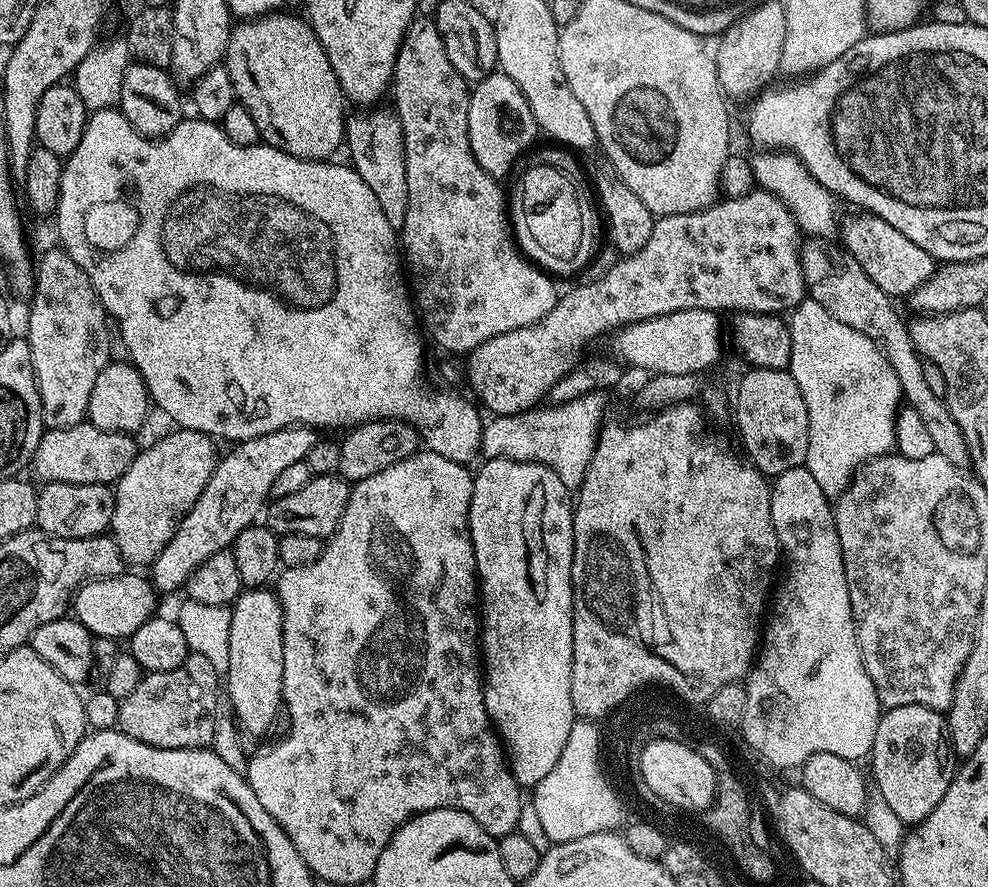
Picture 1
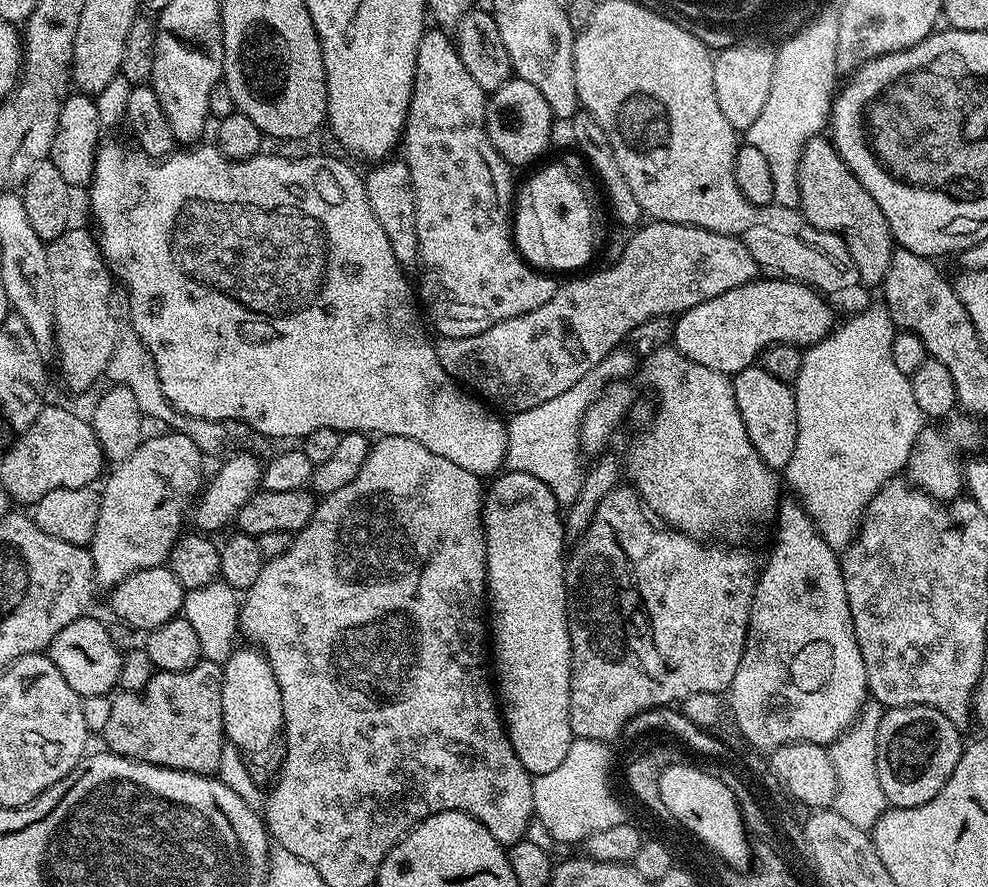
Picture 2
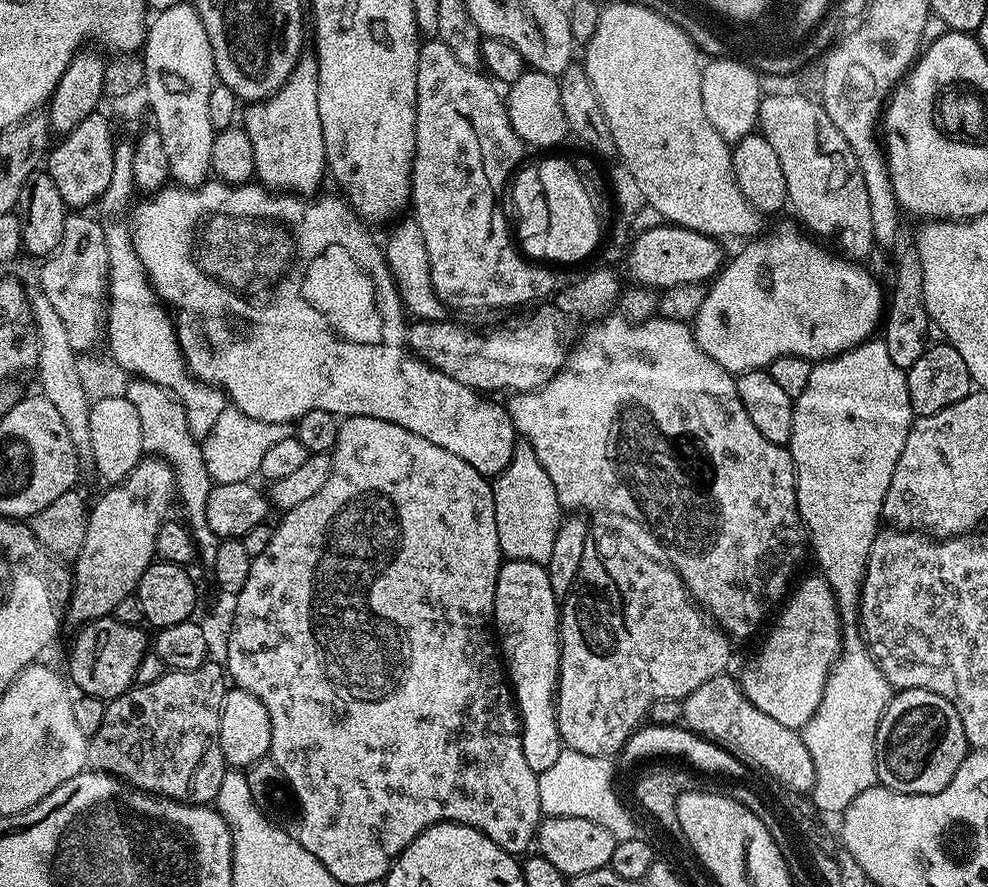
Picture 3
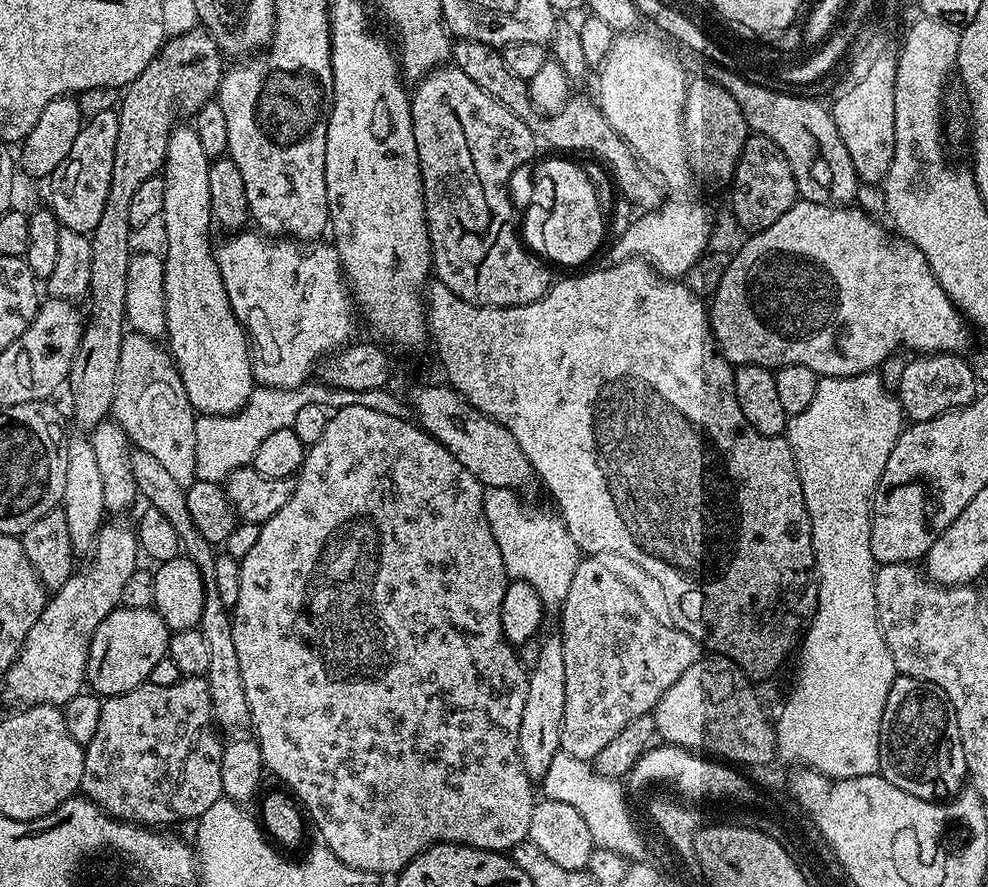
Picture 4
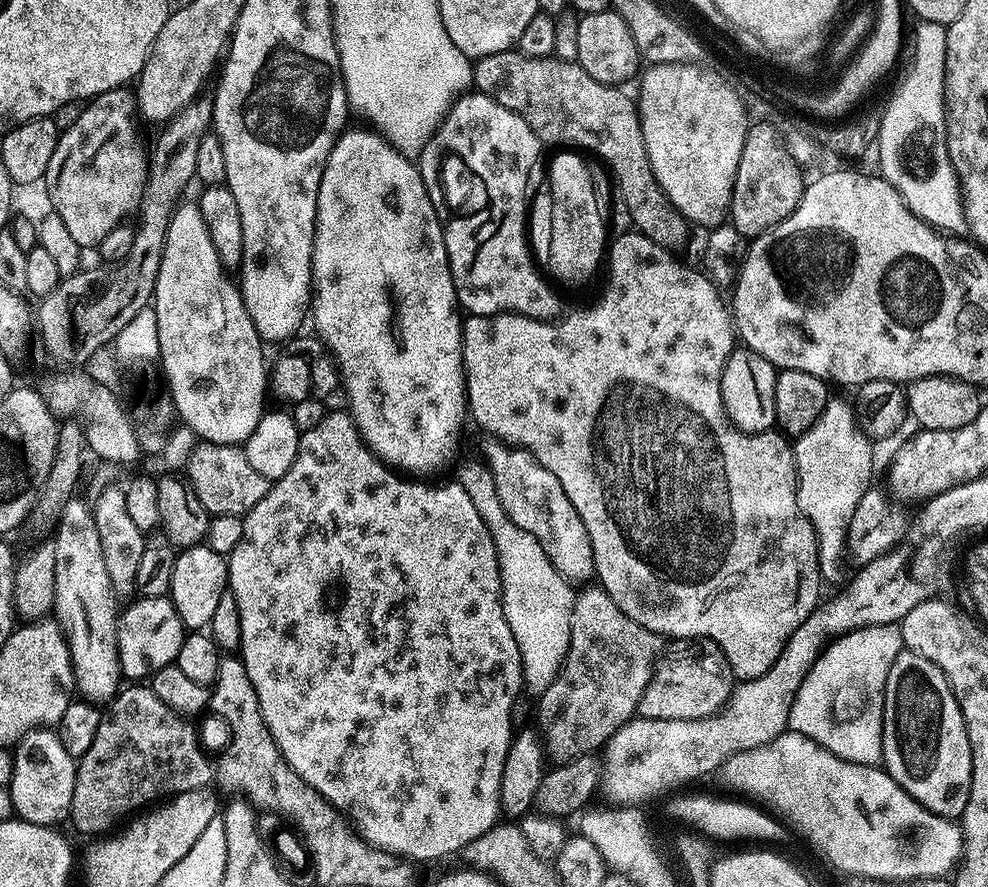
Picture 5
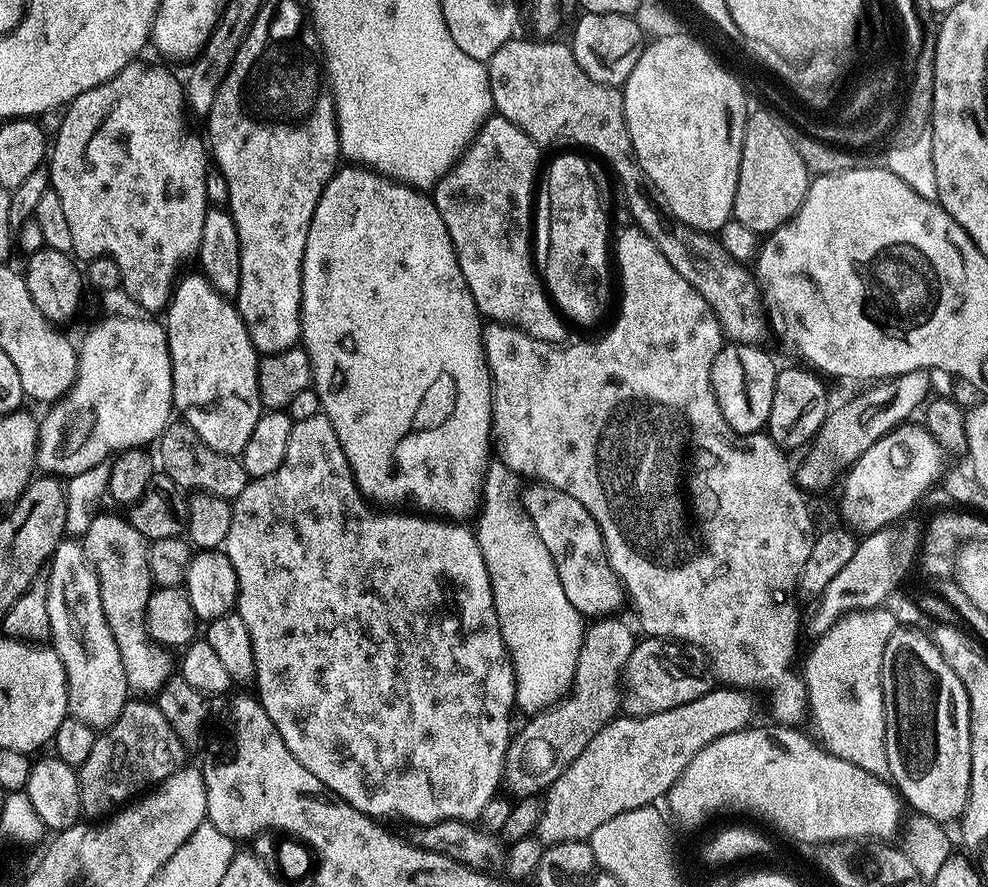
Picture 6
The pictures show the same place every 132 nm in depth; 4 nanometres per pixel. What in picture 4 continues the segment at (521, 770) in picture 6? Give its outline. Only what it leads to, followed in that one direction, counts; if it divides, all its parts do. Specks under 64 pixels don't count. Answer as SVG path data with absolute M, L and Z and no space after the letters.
M581 559L578 570L574 570L574 579L570 581L570 590L566 594L563 607L558 612L558 615L560 615L558 635L562 638L562 650L566 654L566 714L560 723L560 750L565 756L572 756L575 760L586 760L589 762L595 761L598 750L602 750L602 746L606 746L615 736L622 734L622 730L626 730L626 726L630 722L634 722L634 718L649 715L662 698L662 694L666 694L666 690L670 690L670 686L674 686L674 682L678 682L678 678L682 678L682 674L690 668L695 660L701 659L702 656L701 645L696 643L695 638L671 623L668 623L669 625L663 624L644 605L643 598L614 569L607 568L600 560L603 559Z

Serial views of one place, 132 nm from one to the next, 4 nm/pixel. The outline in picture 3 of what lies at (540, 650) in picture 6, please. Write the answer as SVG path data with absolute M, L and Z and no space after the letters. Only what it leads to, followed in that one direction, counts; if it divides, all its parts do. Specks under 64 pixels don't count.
M527 442L517 443L516 452L512 456L512 461L506 466L506 470L502 470L500 475L491 481L492 493L494 494L494 518L498 522L498 546L500 547L501 557L509 560L533 560L536 564L544 564L550 558L554 545L555 535L558 534L559 526L562 521L562 509L558 502L558 490L554 490L554 482L550 480L550 474L546 474L546 470L542 466L542 462L538 462L538 454L527 444Z

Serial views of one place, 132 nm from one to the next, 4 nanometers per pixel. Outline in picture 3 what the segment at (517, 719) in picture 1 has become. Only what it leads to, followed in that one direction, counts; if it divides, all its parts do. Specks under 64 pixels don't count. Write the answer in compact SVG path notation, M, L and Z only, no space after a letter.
M509 559L501 563L498 582L494 586L494 632L498 637L498 651L508 682L512 686L512 695L516 698L516 709L520 711L522 754L526 754L530 770L537 774L550 770L562 750L554 703L560 682L560 609L544 564L536 564L533 560Z

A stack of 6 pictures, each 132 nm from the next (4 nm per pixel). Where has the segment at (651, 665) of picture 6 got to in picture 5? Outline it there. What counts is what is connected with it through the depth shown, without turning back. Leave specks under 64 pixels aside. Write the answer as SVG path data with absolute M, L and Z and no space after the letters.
M700 640L697 643L697 648L693 652L688 652L685 656L680 656L677 660L672 660L669 664L661 663L652 675L652 681L648 684L646 690L640 699L640 707L638 709L639 715L646 720L706 720L709 717L717 715L729 703L732 698L734 689L734 677L732 674L732 667L726 662L726 658L722 654L722 650L712 640Z

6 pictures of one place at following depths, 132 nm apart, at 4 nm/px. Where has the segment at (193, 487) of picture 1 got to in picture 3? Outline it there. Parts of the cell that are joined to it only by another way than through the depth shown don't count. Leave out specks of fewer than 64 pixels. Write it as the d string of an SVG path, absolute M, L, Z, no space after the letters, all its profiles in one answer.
M159 458L141 459L134 470L124 480L105 487L105 492L91 505L86 526L86 538L82 538L82 550L74 561L74 579L72 581L72 598L68 601L66 616L69 621L77 620L83 626L89 620L102 620L111 617L122 598L135 593L142 574L154 562L156 556L156 539L158 530L169 519L168 512L174 508L176 494L176 475L172 467Z

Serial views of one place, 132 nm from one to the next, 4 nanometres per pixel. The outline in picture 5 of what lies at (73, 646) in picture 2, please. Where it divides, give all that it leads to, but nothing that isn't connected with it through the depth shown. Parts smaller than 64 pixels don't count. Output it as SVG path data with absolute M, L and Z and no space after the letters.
M168 596L133 599L128 609L119 613L116 622L116 650L119 658L121 677L128 682L140 682L150 678L162 666L176 663L178 650L182 650L182 642L186 629L178 610L172 605Z

